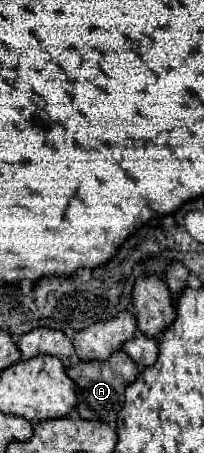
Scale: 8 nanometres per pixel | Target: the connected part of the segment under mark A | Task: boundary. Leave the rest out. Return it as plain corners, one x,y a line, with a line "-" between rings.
119,351
119,353
111,353
111,357
107,361
95,361
95,363
81,361
77,365
69,365
65,371
73,379
75,391
79,397
79,405
75,407
75,413
81,419
97,419
97,421
105,421
107,425
115,427
117,413
125,401
123,391
139,373
137,363
125,351

